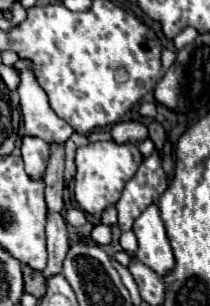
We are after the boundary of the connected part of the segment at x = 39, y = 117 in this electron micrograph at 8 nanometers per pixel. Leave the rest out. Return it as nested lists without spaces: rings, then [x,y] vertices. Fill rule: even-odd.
[[[18,60],[16,64],[20,72],[20,86],[18,86],[18,96],[20,96],[20,110],[24,118],[24,128],[28,136],[36,136],[50,142],[66,142],[74,130],[70,128],[68,122],[56,116],[56,112],[50,108],[46,92],[40,88],[36,82],[32,70],[28,68],[26,60]]]

